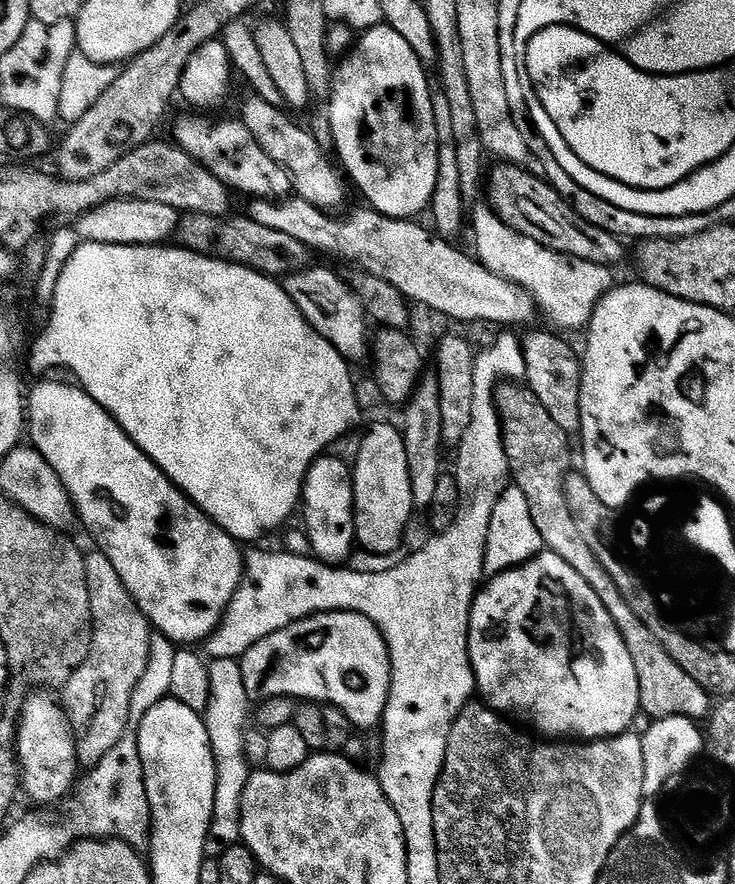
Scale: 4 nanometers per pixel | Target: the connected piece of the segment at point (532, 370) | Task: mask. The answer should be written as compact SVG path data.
M536 332L525 337L523 352L526 364L525 381L529 391L536 396L540 405L550 414L565 435L574 436L581 426L580 412L580 365L571 346L564 340L546 332Z

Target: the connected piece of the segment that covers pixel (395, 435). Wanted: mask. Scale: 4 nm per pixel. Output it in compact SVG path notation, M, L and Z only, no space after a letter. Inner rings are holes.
M376 424L360 440L360 449L356 452L356 465L351 465L353 490L353 522L355 524L355 543L368 552L377 552L380 556L388 556L404 540L404 531L408 528L408 519L414 513L412 487L404 433L392 424Z

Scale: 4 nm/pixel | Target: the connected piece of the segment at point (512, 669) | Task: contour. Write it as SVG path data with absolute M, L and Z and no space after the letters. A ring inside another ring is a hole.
M544 550L539 555L533 556L531 560L525 561L519 567L514 567L507 574L501 575L495 581L500 596L477 595L473 602L472 613L469 616L468 652L469 662L475 676L475 687L482 697L483 703L493 712L521 712L528 716L528 720L540 732L545 732L548 738L575 738L580 742L591 742L594 740L606 740L610 736L617 736L629 731L636 720L636 712L641 711L640 706L640 683L638 682L638 670L634 670L634 658L630 658L630 652L626 650L626 644L622 642L622 636L610 614L606 614L606 606L602 606L602 600L597 596L591 600L552 600L553 581L577 581L582 576L562 558L554 553Z

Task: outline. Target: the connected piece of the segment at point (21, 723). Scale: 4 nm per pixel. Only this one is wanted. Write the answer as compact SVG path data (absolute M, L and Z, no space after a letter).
M40 690L29 695L19 709L16 725L15 753L19 761L20 783L25 796L36 804L56 804L78 780L77 740L72 734L61 701Z

